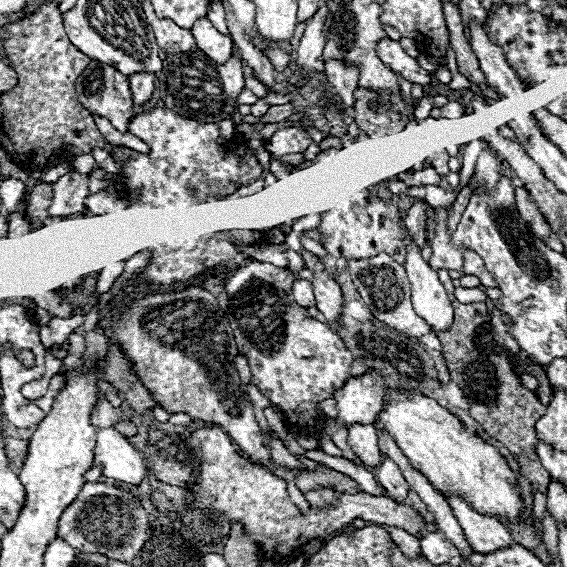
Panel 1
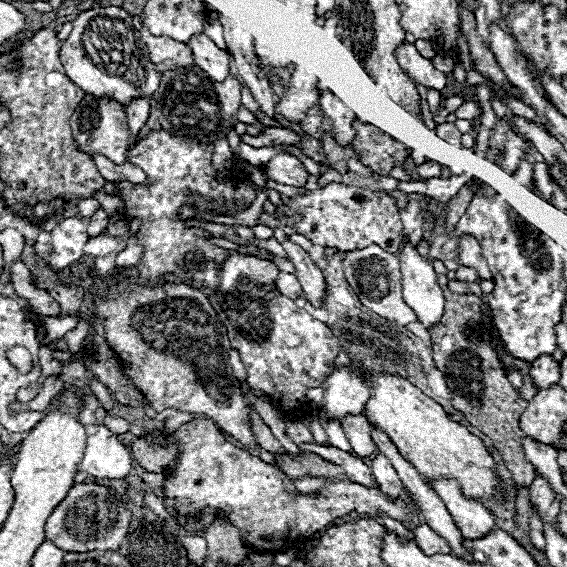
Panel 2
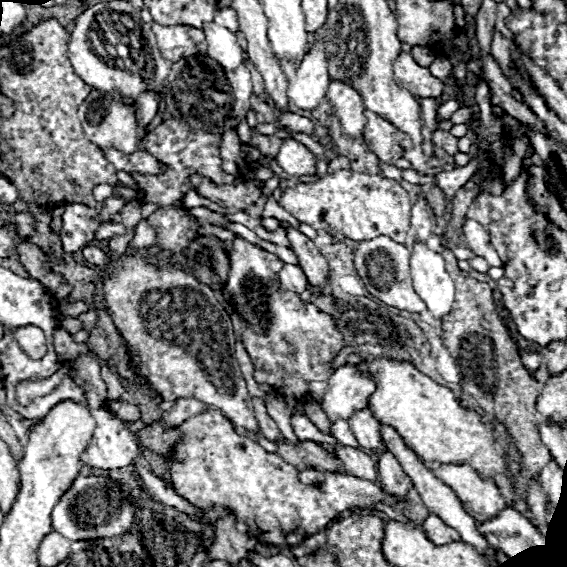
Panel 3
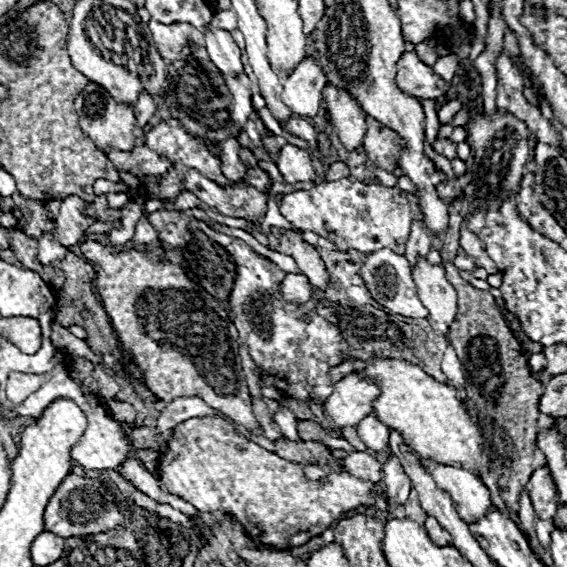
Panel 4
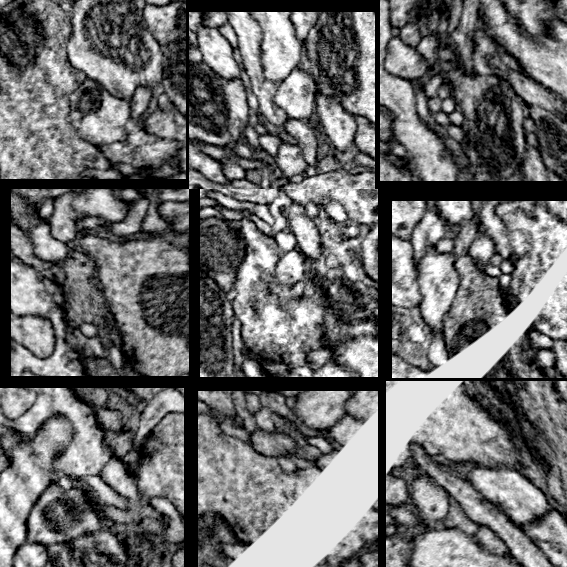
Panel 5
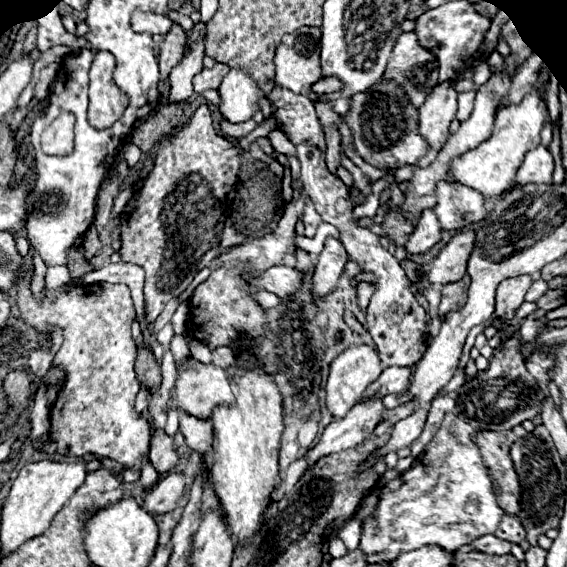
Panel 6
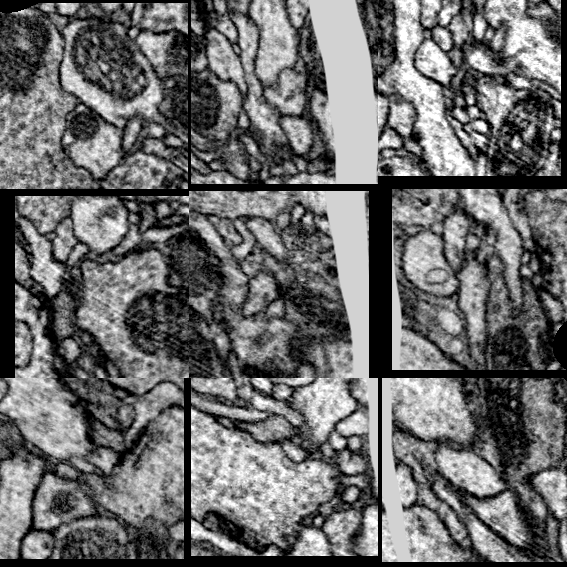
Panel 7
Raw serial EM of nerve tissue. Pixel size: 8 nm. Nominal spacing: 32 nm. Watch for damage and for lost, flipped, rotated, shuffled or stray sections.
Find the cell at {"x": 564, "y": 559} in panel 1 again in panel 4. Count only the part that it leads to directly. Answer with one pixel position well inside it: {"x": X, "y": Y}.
{"x": 565, "y": 551}

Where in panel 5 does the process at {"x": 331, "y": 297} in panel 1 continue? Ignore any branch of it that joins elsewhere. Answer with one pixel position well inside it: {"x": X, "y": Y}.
{"x": 309, "y": 239}

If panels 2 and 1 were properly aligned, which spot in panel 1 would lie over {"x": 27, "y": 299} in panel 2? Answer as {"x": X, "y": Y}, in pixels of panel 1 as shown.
{"x": 34, "y": 300}

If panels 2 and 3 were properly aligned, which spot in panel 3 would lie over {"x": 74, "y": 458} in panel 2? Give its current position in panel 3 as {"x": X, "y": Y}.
{"x": 83, "y": 446}

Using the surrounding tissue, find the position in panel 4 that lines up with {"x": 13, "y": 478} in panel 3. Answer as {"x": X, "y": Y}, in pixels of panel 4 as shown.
{"x": 6, "y": 476}

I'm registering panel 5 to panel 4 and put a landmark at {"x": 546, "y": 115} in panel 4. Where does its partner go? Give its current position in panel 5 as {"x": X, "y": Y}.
{"x": 525, "y": 76}

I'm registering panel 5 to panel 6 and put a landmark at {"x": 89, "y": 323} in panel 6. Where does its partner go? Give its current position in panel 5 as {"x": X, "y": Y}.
{"x": 176, "y": 468}

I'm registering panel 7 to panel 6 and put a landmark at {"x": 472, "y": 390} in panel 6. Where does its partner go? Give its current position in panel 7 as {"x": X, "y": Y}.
{"x": 497, "y": 154}

